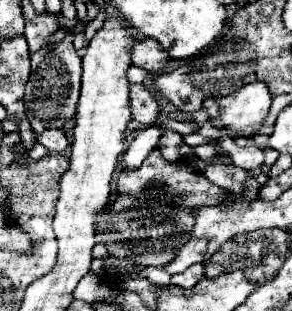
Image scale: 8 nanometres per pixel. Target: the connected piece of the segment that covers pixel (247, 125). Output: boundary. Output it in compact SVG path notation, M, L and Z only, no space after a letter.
M251 82L229 96L207 98L203 102L203 110L209 114L211 122L243 138L253 136L261 128L269 106L271 94L265 82Z

